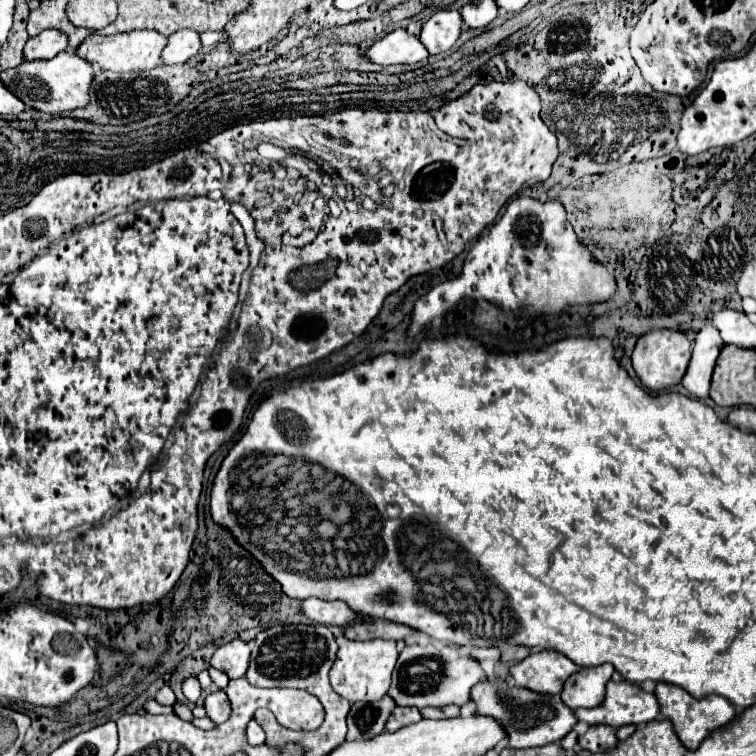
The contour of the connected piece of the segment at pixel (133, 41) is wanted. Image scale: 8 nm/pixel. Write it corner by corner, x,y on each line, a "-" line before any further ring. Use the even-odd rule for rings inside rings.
133,30
133,32
123,32
123,34
113,34
113,36
101,36
101,34
89,34
77,48
77,54
91,62
97,64
101,70
111,70
111,72
133,72
133,70
151,70
161,64
161,50
165,46
167,38
157,34
155,30

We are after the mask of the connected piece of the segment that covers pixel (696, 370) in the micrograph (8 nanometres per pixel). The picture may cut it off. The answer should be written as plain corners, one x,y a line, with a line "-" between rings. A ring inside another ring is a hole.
705,324
695,338
689,372
681,380
681,384
689,390
691,396
699,400
709,398
711,376
721,348
723,348
723,342
721,342
721,336
717,334
717,328
711,324

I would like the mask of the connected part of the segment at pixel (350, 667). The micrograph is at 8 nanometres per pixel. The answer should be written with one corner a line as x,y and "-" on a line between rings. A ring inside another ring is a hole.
369,640
369,642
351,642
341,644
337,660
329,672
333,690
345,700
353,702
377,702
383,698
391,686
391,672
397,662
397,648
393,640

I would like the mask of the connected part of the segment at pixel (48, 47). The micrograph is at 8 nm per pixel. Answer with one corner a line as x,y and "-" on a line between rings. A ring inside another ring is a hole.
45,30
25,44
25,60
49,60
61,50
69,48
69,38
61,30

